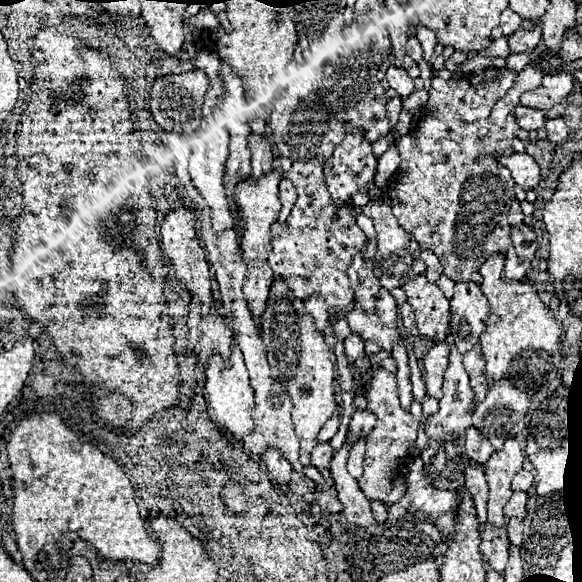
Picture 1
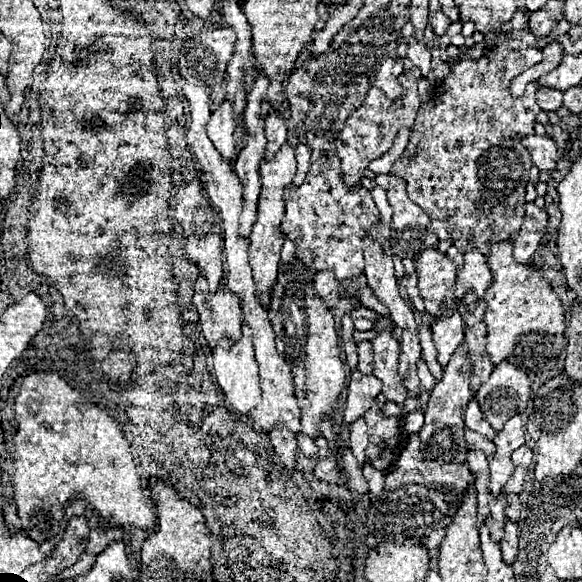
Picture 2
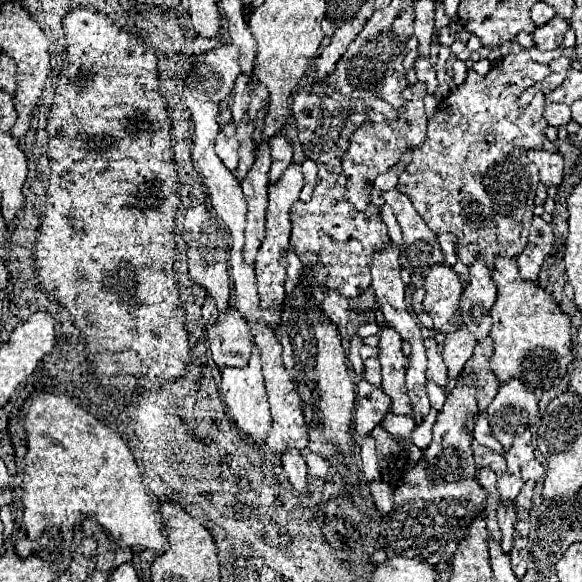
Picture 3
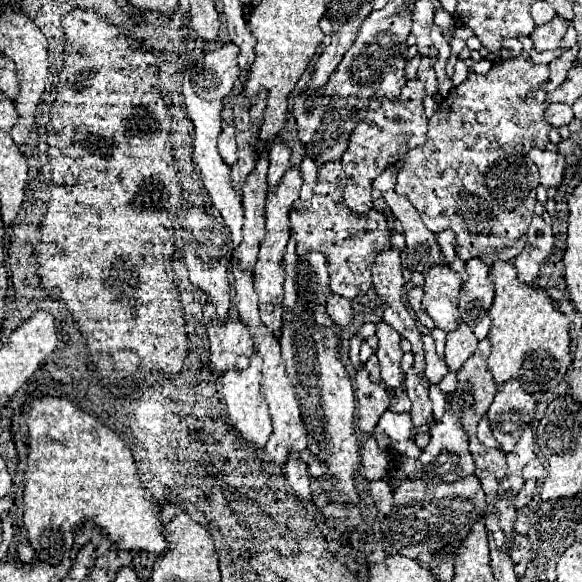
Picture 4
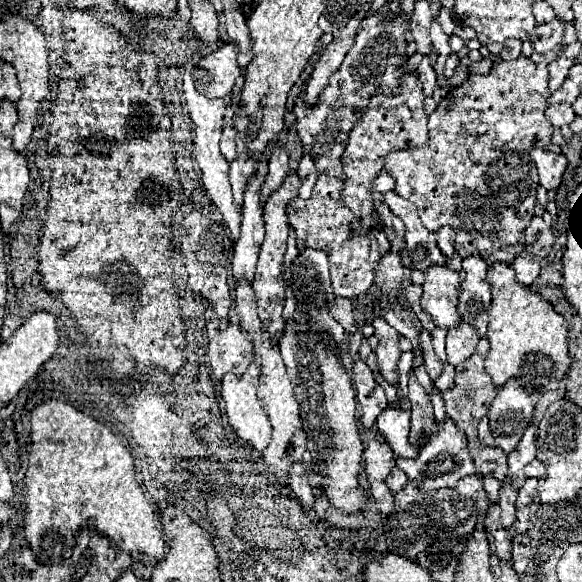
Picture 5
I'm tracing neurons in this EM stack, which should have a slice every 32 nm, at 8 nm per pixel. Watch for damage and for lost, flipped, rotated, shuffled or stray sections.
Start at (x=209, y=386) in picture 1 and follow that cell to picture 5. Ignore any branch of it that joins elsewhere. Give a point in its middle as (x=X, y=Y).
(x=245, y=413)

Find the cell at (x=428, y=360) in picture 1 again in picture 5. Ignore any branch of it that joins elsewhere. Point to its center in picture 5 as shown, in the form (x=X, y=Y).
(x=462, y=341)

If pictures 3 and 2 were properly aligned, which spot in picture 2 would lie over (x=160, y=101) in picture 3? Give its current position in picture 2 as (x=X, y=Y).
(x=154, y=83)

